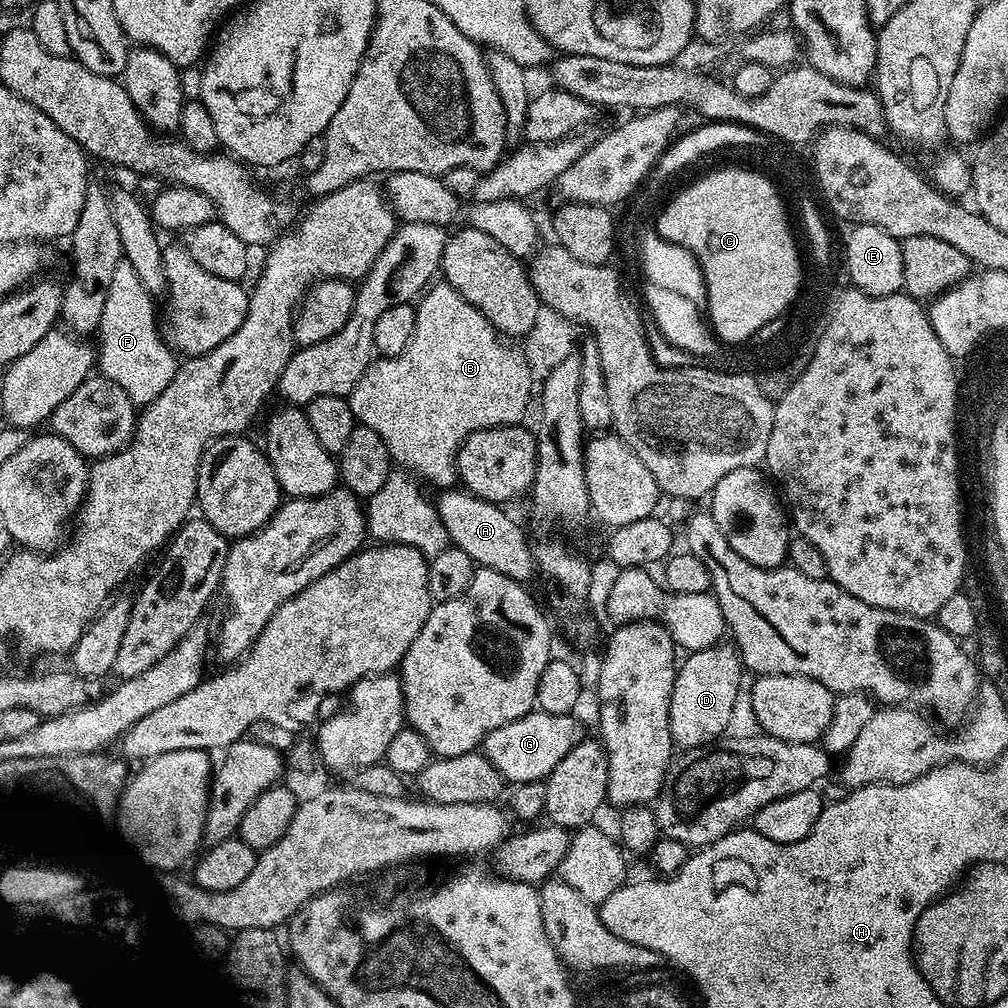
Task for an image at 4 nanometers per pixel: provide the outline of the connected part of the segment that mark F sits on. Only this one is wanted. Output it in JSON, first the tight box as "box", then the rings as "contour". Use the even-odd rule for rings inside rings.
{"box":[98,259,178,406],"contour":[[[121,259],[120,265],[114,270],[114,278],[110,282],[110,294],[106,294],[106,306],[102,306],[102,318],[98,329],[98,337],[100,336],[100,352],[98,348],[98,372],[99,375],[105,376],[110,382],[114,382],[118,386],[122,386],[122,390],[126,390],[126,394],[132,400],[133,405],[143,406],[150,403],[170,384],[178,367],[178,356],[175,351],[166,343],[161,331],[158,329],[158,320],[156,324],[156,308],[152,305],[154,300],[153,293],[146,290],[146,286],[142,286],[142,278],[138,278],[138,274],[134,274],[134,270],[130,266],[130,262]]]}

